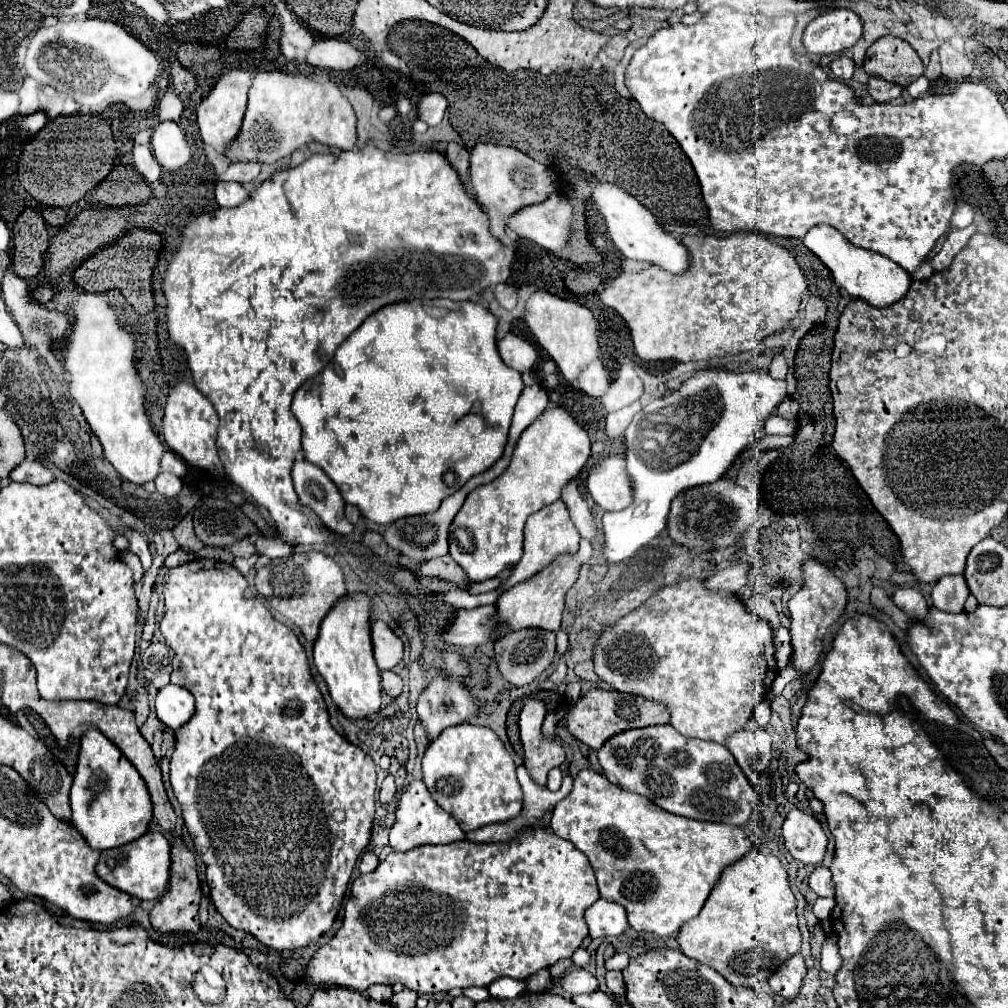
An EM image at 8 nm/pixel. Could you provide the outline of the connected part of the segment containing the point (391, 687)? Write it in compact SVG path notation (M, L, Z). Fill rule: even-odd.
M381 671L381 687L389 697L399 697L403 691L403 681L397 673L393 671Z

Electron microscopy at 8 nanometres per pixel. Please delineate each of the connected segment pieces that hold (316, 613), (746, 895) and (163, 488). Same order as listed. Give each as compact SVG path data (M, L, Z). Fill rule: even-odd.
M317 551L293 553L289 557L269 561L265 567L257 569L255 587L269 601L269 605L283 617L287 617L291 623L295 623L305 635L305 639L311 643L317 639L319 625L329 613L331 605L347 597L339 565L331 557Z
M755 845L745 857L735 861L733 865L727 865L723 869L723 877L719 877L717 885L711 889L701 913L693 917L693 921L683 923L683 927L679 929L677 941L681 953L709 965L731 985L753 987L769 979L787 957L799 953L801 949L801 933L795 915L795 895L791 893L787 871L781 861L763 845Z
M161 473L155 479L155 485L157 485L157 493L161 493L165 497L175 497L181 491L181 479L173 473Z

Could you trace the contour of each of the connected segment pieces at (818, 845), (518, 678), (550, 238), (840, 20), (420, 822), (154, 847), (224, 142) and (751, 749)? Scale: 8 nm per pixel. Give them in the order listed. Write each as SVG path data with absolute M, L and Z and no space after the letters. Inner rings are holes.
M801 809L789 811L783 823L783 837L785 847L797 861L805 865L821 865L827 851L827 835L813 815Z
M525 629L509 633L507 637L495 643L495 659L499 665L499 673L515 687L523 687L531 683L543 669L551 665L555 657L555 633L541 629Z
M555 191L551 199L527 205L507 219L507 227L545 249L559 249L567 243L571 223L569 201Z
M835 9L813 19L803 35L803 47L811 55L831 55L853 47L863 33L863 23L853 11Z
M411 781L407 791L401 793L395 817L397 821L389 831L389 845L399 853L411 851L419 845L447 845L447 843L465 839L465 833L459 829L457 821L433 801L423 781Z
M147 831L143 837L115 849L101 851L101 857L95 865L97 877L101 877L107 885L125 891L137 899L159 899L169 881L169 859L171 859L171 843L165 835Z
M231 69L219 77L213 91L197 107L197 125L199 125L201 139L205 145L213 147L217 153L225 153L229 149L229 145L235 141L235 137L239 135L245 107L247 107L249 85L251 85L251 73L249 71Z
M757 727L755 731L743 729L733 733L727 739L725 747L733 753L739 767L747 773L747 779L757 785L773 759L769 733L763 727Z

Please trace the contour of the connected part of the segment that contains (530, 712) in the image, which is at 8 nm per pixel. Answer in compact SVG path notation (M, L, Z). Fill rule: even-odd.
M533 695L523 697L523 709L519 713L519 735L525 749L525 767L529 775L539 783L547 783L547 773L553 767L561 767L567 761L561 737L547 739L541 731L545 719L545 703Z

